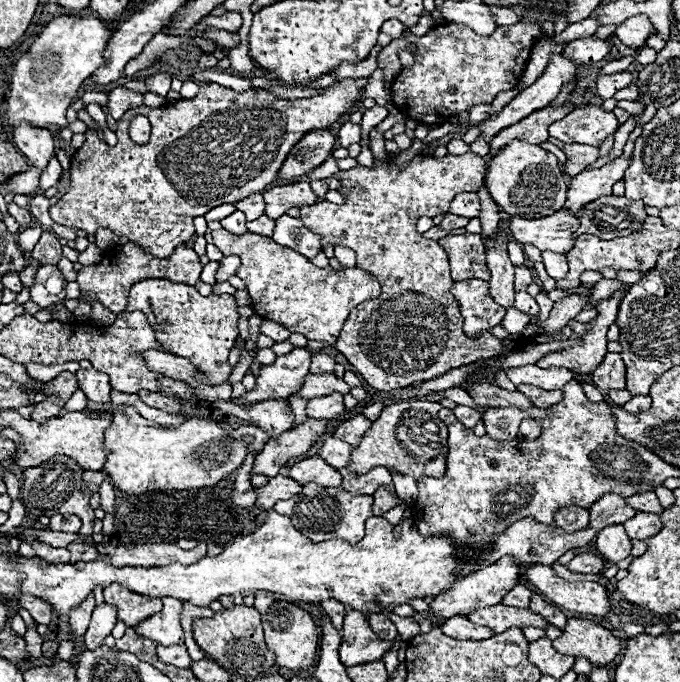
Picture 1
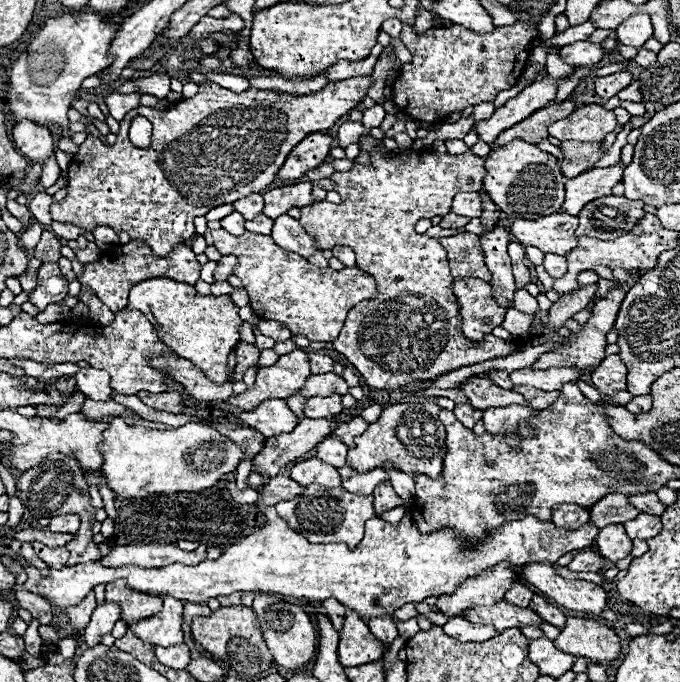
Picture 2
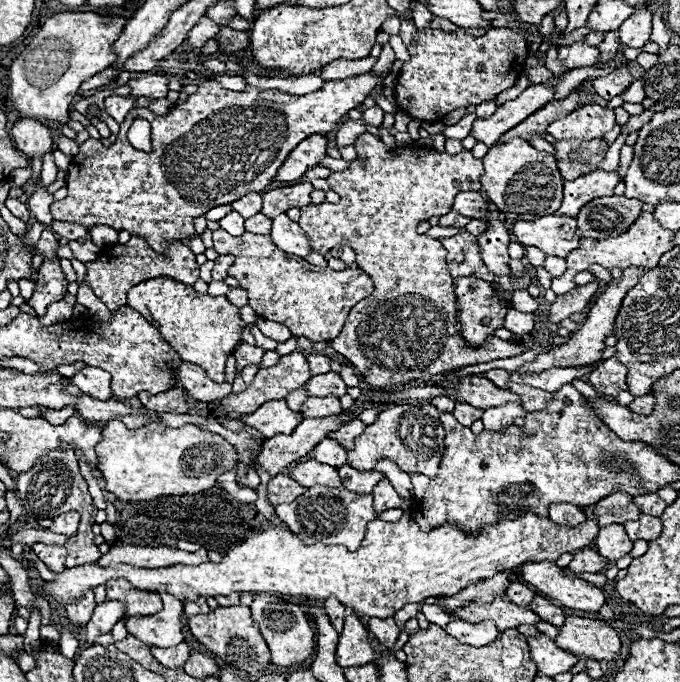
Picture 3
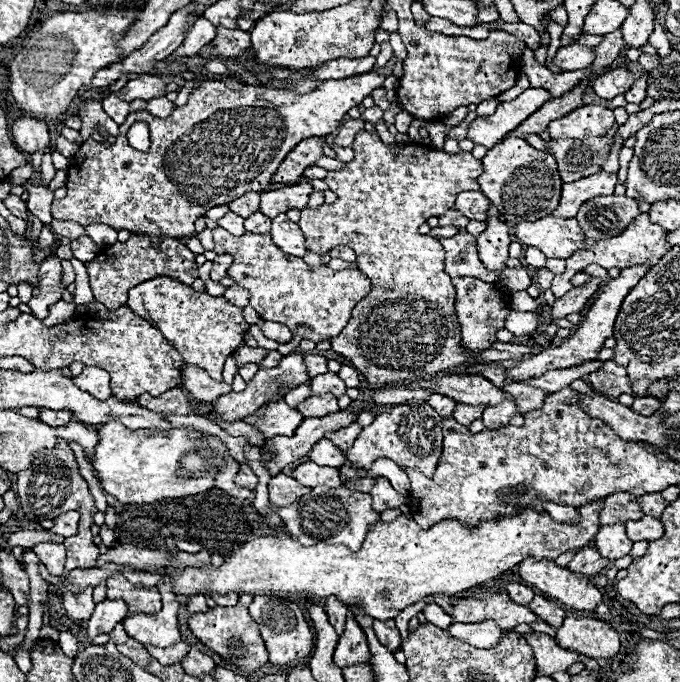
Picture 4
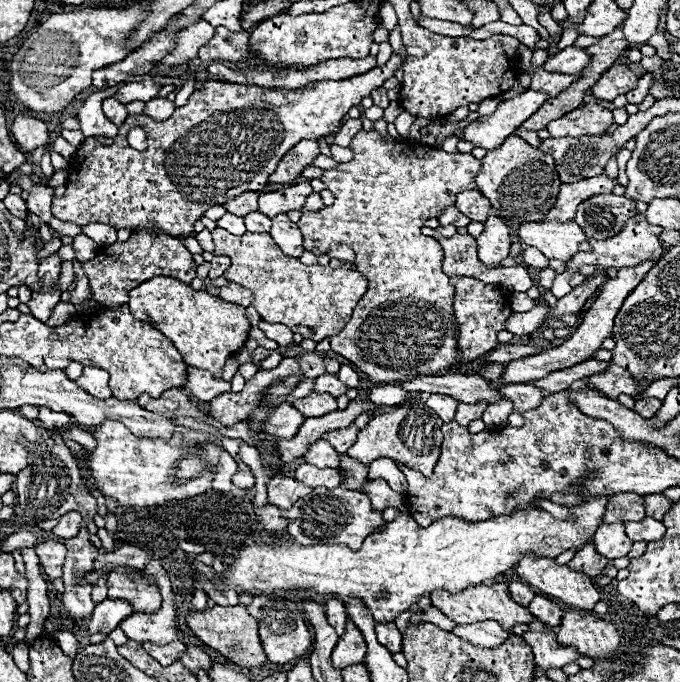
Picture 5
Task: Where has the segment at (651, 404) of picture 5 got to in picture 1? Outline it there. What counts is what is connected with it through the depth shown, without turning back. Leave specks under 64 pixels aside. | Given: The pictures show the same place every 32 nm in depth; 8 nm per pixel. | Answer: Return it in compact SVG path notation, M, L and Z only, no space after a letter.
M634 396L634 398L632 398L630 402L626 402L622 408L624 408L626 412L640 414L640 412L646 412L646 410L650 408L650 404L652 404L650 396Z

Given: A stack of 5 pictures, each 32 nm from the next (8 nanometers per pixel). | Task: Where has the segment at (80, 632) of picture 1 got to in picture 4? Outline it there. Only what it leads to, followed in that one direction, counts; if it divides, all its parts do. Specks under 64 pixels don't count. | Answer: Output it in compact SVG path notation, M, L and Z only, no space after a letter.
M92 588L82 590L80 594L68 594L64 598L64 608L68 612L68 618L76 622L88 622L88 616L94 612L94 600L92 600Z

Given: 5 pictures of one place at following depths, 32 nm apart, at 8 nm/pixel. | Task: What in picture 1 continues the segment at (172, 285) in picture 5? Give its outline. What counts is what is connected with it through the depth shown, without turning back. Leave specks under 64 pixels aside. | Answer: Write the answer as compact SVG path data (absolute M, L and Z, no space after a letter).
M162 278L140 280L130 288L126 312L142 310L156 332L156 340L162 348L174 356L188 358L198 370L202 370L214 384L226 382L232 372L228 364L228 352L238 338L238 304L234 296L200 296L194 286L174 284Z

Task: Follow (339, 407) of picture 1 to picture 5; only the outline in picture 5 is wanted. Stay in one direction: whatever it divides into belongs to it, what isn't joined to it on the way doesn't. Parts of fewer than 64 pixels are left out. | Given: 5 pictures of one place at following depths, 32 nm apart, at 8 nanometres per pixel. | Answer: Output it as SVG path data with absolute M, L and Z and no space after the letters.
M310 394L298 402L294 402L294 408L300 410L306 418L316 418L316 416L326 416L328 412L338 410L336 398L328 394Z

